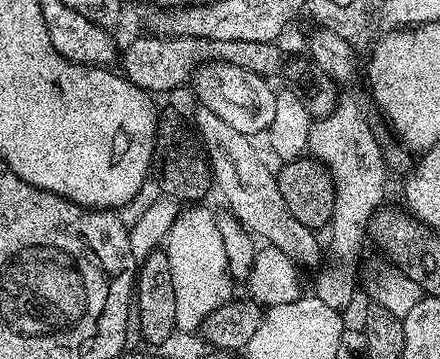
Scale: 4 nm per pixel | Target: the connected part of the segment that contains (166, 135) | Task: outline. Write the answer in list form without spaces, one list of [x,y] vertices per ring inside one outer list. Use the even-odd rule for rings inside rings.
[[[162,108],[158,112],[156,141],[151,164],[153,177],[158,181],[162,194],[178,199],[181,203],[197,203],[209,187],[212,188],[212,171],[200,136],[188,120],[175,109]]]

